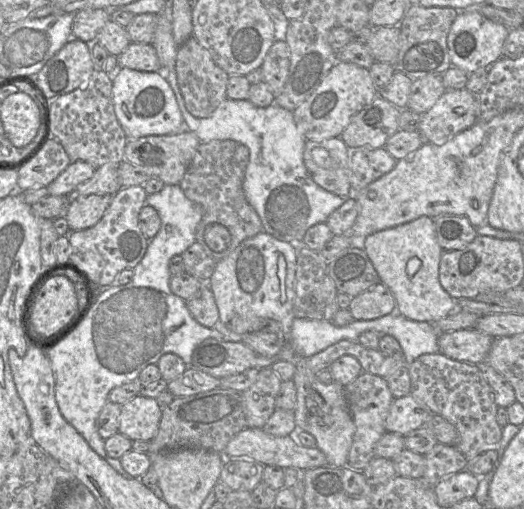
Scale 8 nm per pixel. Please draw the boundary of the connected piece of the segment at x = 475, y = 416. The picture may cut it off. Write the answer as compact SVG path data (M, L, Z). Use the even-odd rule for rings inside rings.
M438 352L421 355L408 365L408 372L411 379L410 395L456 427L459 436L454 446L468 462L478 453L498 446L503 432L497 422L499 406L484 377L482 365L453 360Z

